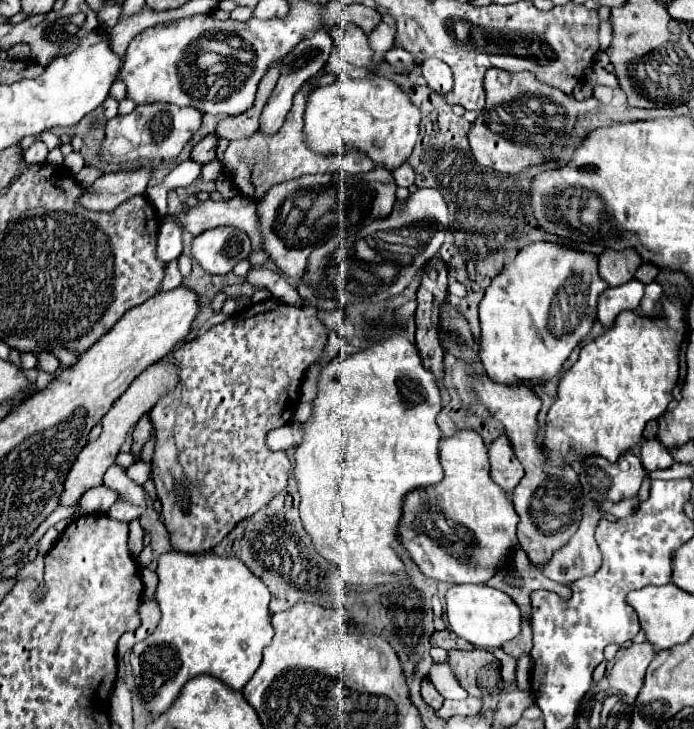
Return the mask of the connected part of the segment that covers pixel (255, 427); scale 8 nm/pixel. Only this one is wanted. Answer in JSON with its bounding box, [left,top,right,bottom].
[148,298,330,554]

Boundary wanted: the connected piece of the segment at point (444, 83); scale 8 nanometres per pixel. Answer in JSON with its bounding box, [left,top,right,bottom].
[422,58,452,94]

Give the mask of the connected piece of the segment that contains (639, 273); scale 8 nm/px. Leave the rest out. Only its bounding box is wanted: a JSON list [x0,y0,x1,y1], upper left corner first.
[636,262,658,284]

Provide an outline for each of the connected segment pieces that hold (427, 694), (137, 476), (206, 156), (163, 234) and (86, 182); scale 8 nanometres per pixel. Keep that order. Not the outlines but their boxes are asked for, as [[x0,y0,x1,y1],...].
[[422,676,444,710],[126,462,150,484],[190,134,216,164],[158,218,182,264],[74,167,103,188]]

